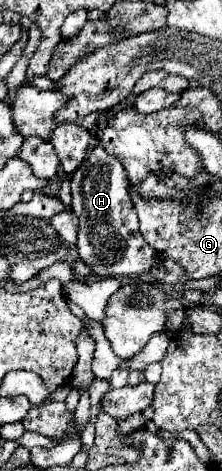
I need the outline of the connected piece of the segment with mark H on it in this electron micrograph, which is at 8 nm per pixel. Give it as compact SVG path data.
M96 146L72 176L72 210L80 218L78 254L94 278L140 276L150 272L156 264L156 252L140 234L128 184L130 182L122 164L102 146Z

